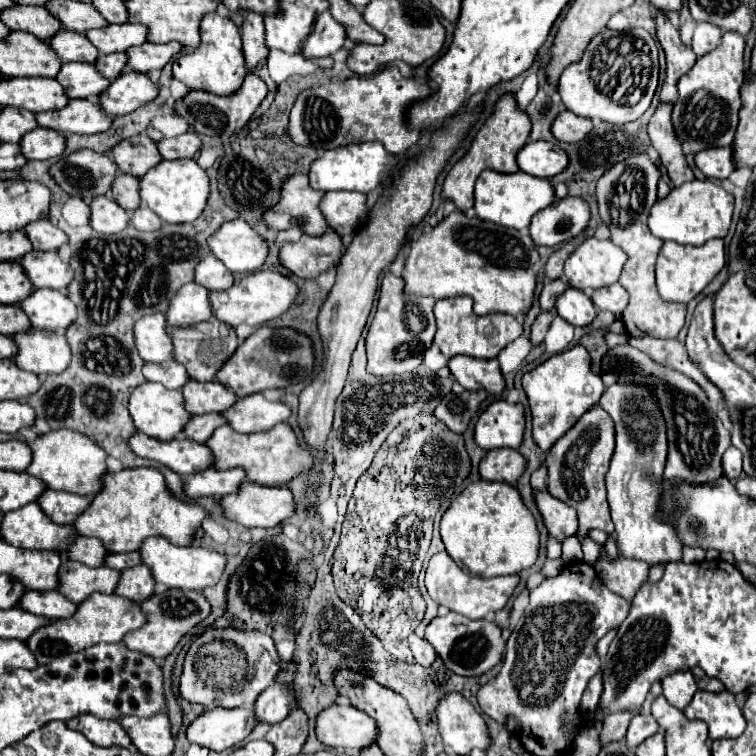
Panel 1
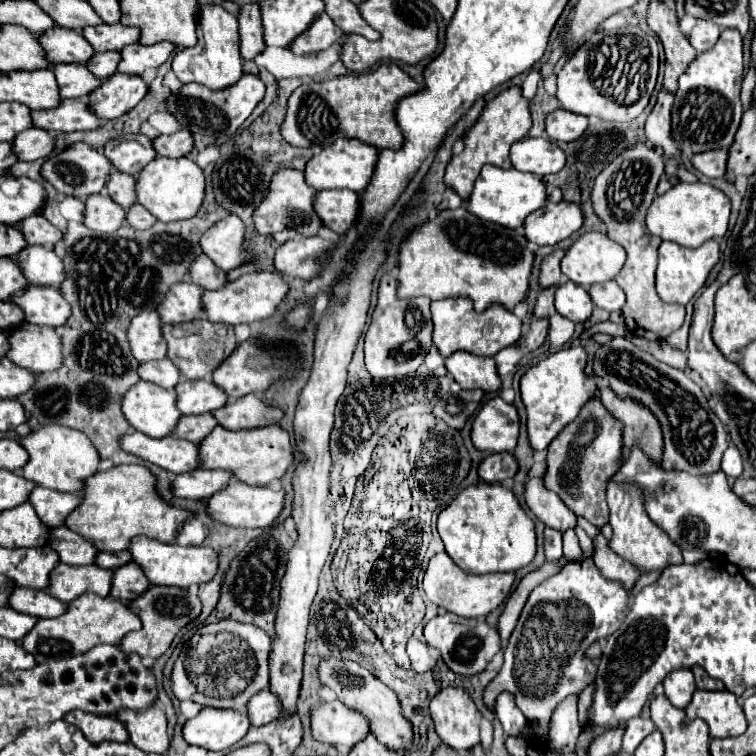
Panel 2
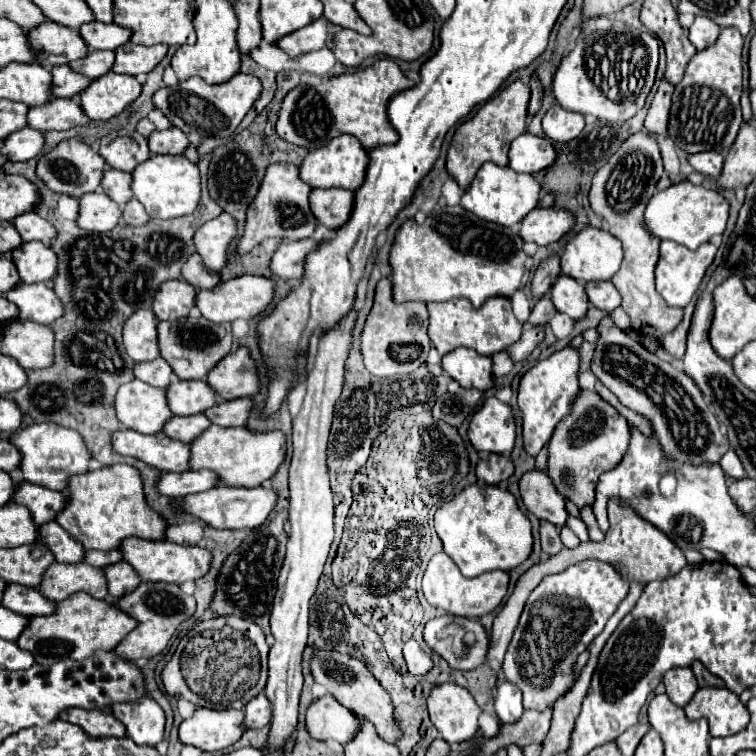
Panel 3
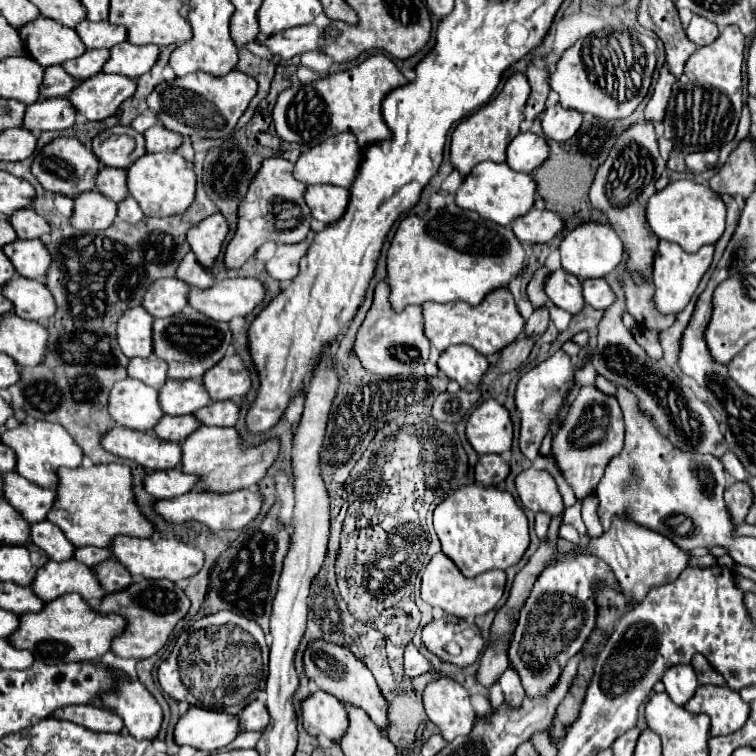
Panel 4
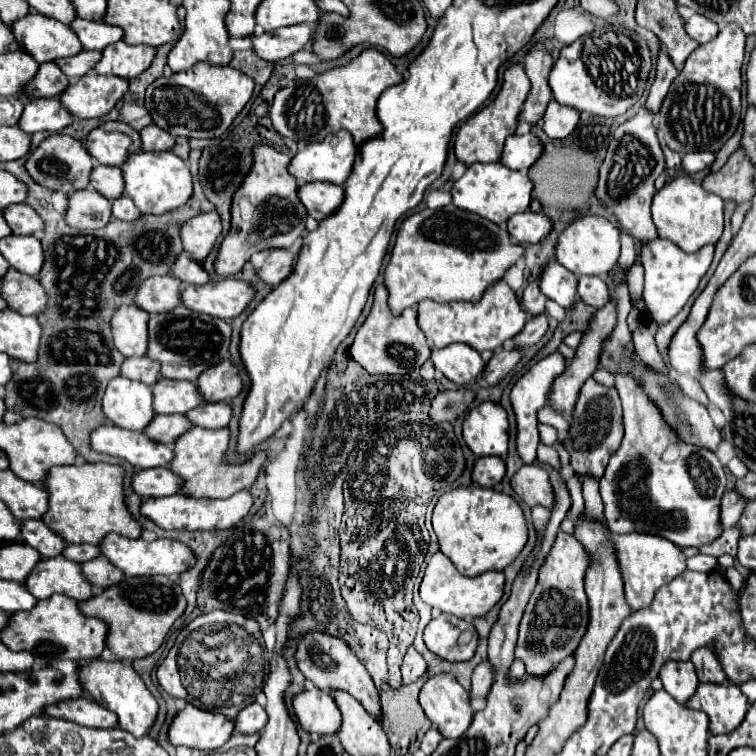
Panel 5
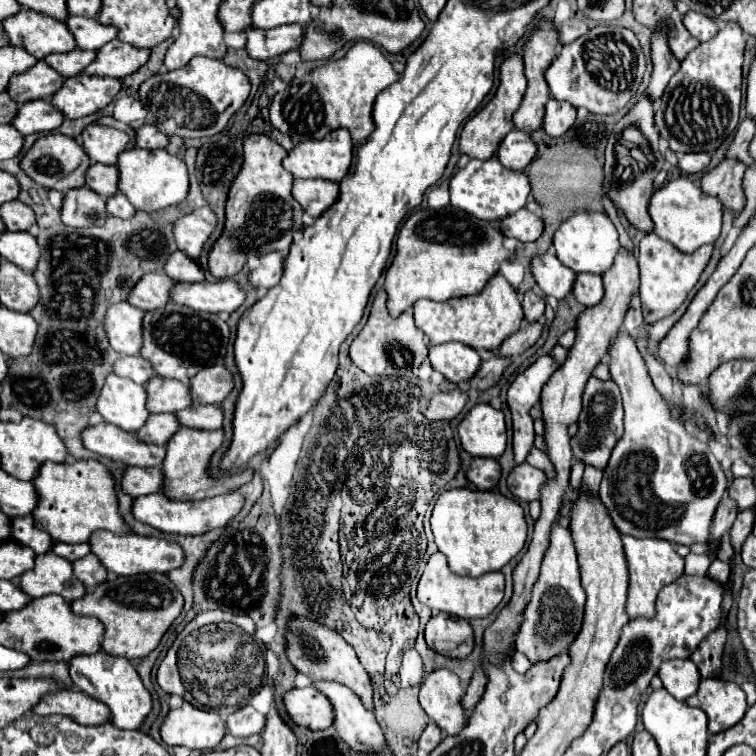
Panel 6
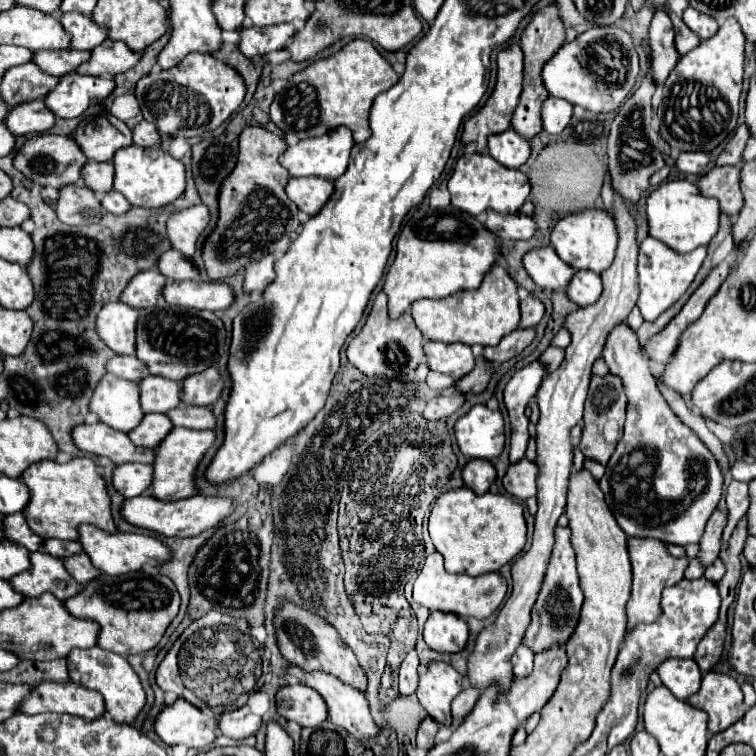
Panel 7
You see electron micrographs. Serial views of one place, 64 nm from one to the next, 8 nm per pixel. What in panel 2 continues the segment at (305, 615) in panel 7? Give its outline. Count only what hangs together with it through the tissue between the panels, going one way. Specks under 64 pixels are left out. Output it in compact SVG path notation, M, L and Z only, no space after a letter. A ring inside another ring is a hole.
M330 658L320 664L320 680L336 692L340 702L362 712L370 720L372 734L376 736L376 740L380 740L380 744L400 754L406 754L412 748L412 738L414 738L412 724L408 724L408 718L404 716L396 694L386 684L382 684L378 678L374 678L366 668L362 668L356 662Z

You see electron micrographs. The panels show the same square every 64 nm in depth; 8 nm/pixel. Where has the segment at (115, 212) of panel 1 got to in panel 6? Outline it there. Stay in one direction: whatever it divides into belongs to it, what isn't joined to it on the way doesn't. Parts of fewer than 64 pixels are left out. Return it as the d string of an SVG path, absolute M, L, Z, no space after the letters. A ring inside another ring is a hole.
M72 188L64 196L62 206L62 222L74 228L90 228L100 226L108 218L106 200L100 198L90 188Z

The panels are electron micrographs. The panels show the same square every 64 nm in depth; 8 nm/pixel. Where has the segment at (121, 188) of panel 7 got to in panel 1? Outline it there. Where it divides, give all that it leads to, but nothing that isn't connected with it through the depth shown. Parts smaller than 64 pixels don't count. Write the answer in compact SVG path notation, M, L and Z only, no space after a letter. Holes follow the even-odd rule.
M162 160L140 180L142 204L156 212L166 224L184 224L196 220L210 196L210 180L196 160Z

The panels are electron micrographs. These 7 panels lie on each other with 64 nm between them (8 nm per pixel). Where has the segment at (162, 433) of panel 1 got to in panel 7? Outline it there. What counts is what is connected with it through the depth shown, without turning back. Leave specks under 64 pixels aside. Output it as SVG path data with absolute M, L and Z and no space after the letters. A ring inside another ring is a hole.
M106 374L94 390L90 410L98 414L100 422L116 430L130 432L144 418L144 410L140 406L140 388L124 378Z

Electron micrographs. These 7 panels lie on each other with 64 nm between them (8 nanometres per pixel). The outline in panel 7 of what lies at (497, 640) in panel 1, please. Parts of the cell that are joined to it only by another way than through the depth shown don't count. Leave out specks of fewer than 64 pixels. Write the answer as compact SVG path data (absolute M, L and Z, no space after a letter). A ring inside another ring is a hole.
M432 612L424 624L424 640L436 652L462 652L468 644L468 624L456 614Z

